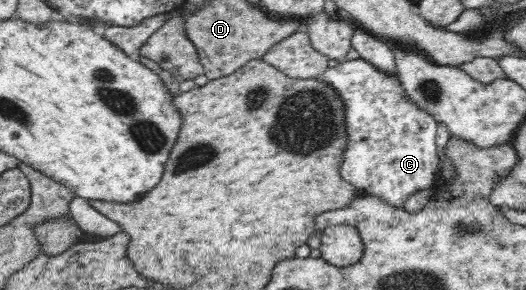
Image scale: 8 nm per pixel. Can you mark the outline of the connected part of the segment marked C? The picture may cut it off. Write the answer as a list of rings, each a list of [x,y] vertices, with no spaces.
[[[362,58],[356,61],[342,61],[329,68],[320,78],[326,86],[330,86],[343,103],[344,125],[348,145],[339,163],[339,174],[342,181],[355,189],[357,197],[377,197],[388,207],[400,209],[404,203],[420,193],[431,191],[439,184],[438,156],[435,139],[437,123],[423,109],[418,109],[405,95],[398,76],[388,78],[373,65]]]

